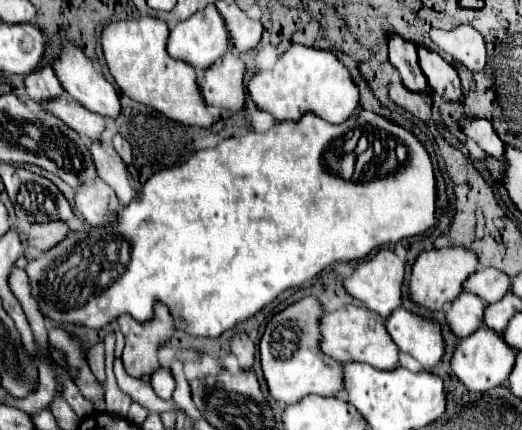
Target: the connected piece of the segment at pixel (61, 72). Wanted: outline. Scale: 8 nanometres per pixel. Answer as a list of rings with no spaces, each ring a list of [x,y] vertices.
[[[65,42],[59,58],[55,60],[53,64],[55,68],[55,74],[61,82],[61,86],[79,102],[83,104],[87,110],[91,112],[97,112],[97,114],[103,114],[103,116],[109,116],[109,118],[117,118],[119,112],[121,112],[121,104],[119,104],[119,96],[113,88],[113,84],[109,84],[103,76],[101,70],[97,70],[93,66],[93,62],[89,58],[85,58],[85,54],[73,44],[73,42]]]

